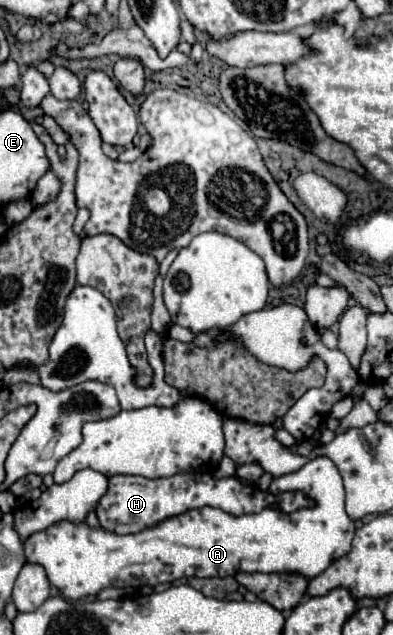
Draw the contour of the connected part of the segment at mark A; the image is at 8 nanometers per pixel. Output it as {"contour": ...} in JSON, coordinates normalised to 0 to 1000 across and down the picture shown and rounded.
{"contour":[[[809,718],[758,743],[697,753],[692,765],[728,765],[733,775],[758,772],[799,787],[799,797],[763,800],[743,809],[682,797],[656,809],[606,816],[560,800],[524,797],[326,844],[300,844],[265,831],[229,831],[214,822],[178,825],[163,819],[81,841],[61,854],[66,882],[102,888],[127,920],[137,920],[163,942],[198,945],[209,939],[244,939],[275,923],[356,926],[366,920],[397,923],[478,907],[570,910],[601,901],[758,901],[794,913],[850,882],[891,869],[906,828],[875,803],[870,750],[840,721]]]}

